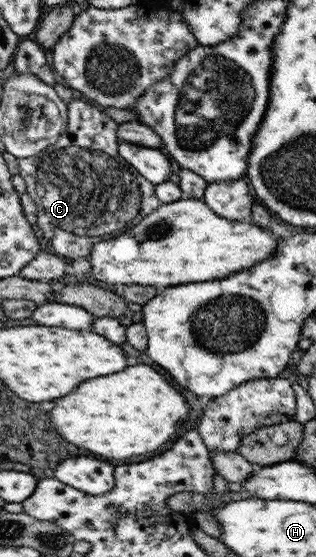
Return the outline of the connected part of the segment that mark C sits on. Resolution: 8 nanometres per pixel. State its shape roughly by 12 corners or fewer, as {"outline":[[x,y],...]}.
{"outline":[[89,101],[18,175],[56,256],[86,259],[162,203]]}

